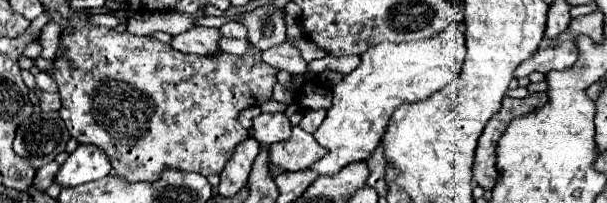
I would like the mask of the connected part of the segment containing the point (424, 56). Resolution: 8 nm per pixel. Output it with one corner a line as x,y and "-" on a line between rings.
463,21
453,23
443,35
435,35
433,39
425,41
413,41
413,43
379,43
371,49
367,49
361,55
361,65
345,75
335,87
333,87
333,105
327,111
327,117
319,125
319,129
313,133
315,141
327,149
327,155
317,159
309,169
319,175
337,175
345,165
353,161
365,161
373,155
373,151
381,143
383,131
387,131
387,123
391,123
393,111
405,103
415,99
427,99
435,91
443,89
449,81
453,81
463,65
465,59
465,39
463,39

